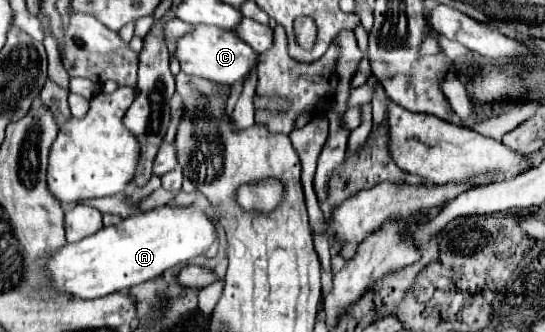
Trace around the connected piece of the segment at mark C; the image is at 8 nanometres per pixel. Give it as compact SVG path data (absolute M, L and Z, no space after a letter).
M198 24L194 26L192 32L184 34L176 42L176 52L172 56L180 62L182 72L196 74L200 78L210 78L214 82L230 84L230 86L236 80L242 80L256 66L256 52L248 44L238 40L234 32L216 26L204 26L204 24Z

